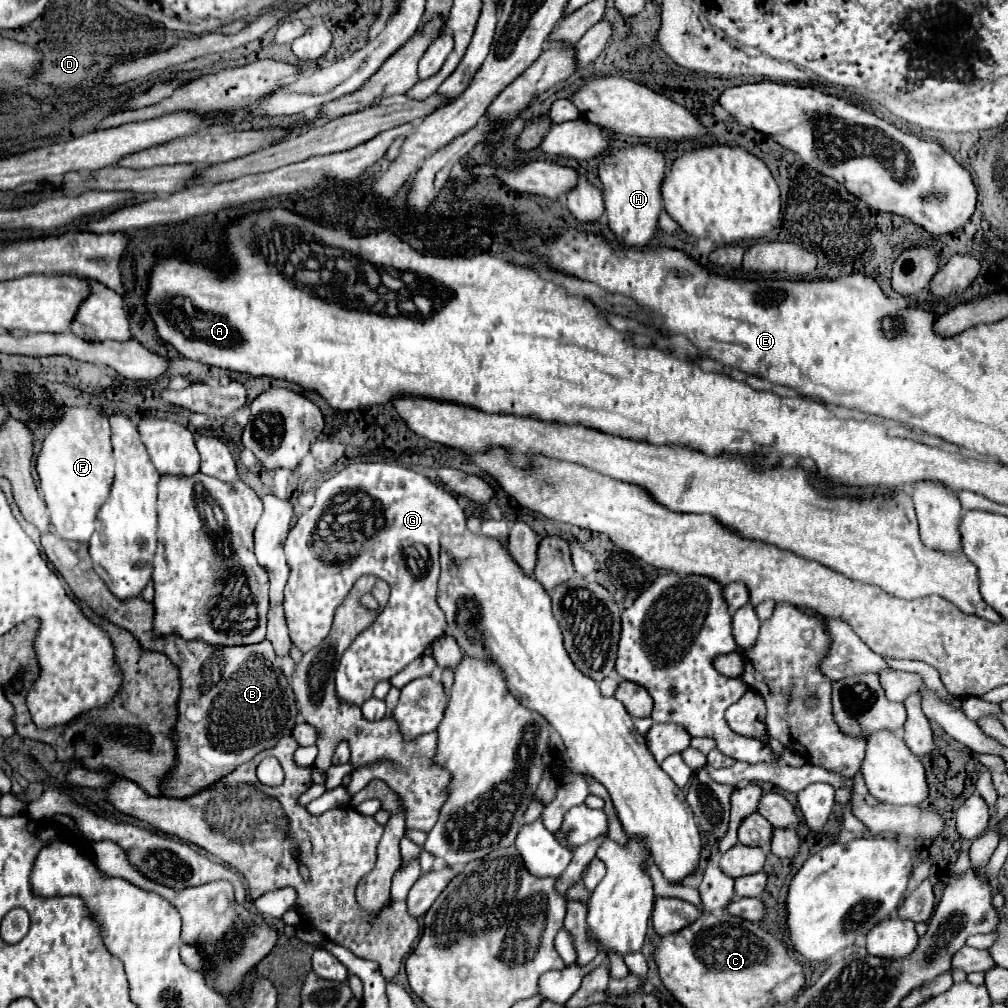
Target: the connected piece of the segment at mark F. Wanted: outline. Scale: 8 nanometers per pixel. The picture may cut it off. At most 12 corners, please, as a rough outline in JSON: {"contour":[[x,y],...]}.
{"contour":[[68,408],[36,470],[56,534],[88,544],[112,490],[106,418]]}

